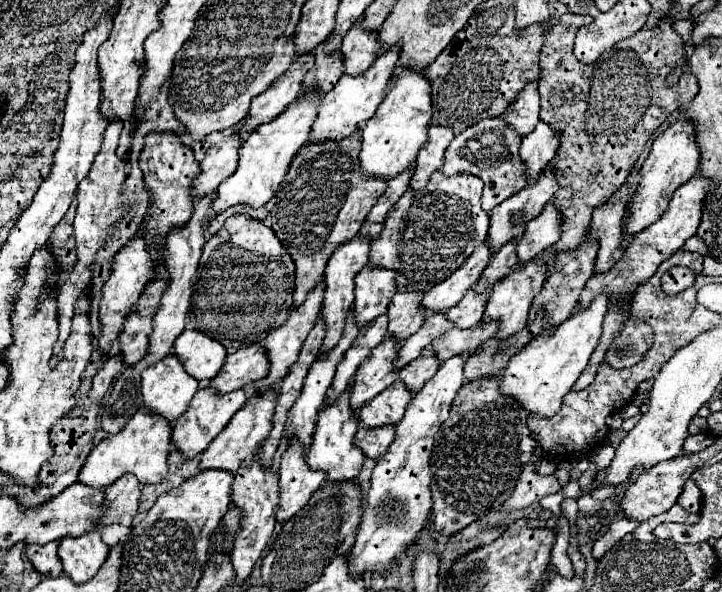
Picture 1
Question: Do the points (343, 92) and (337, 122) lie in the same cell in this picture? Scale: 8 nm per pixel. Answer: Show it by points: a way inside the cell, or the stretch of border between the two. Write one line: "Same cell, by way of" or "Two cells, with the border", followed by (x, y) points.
Same cell, by way of (344, 107)

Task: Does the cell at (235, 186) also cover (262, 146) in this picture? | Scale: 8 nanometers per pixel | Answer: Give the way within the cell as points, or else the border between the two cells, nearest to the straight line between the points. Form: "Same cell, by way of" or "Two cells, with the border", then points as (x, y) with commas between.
Same cell, by way of (252, 166)

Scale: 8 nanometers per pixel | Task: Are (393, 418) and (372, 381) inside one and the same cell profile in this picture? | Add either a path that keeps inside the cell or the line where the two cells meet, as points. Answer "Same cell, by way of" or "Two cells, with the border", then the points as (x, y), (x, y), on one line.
Two cells, with the border (358, 415), (361, 406), (372, 401), (376, 395), (379, 395), (384, 389), (387, 389), (392, 383), (399, 380)

